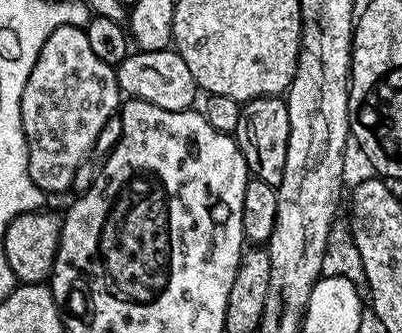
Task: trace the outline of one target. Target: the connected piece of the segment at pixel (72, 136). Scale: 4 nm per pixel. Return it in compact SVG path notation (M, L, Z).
M62 26L54 30L49 40L45 40L21 96L21 124L29 152L29 176L33 176L33 184L37 184L44 195L59 194L70 188L79 165L86 160L87 153L90 155L94 151L105 120L116 117L120 106L121 91L116 67L105 64L105 60L93 53L86 29L82 26Z

